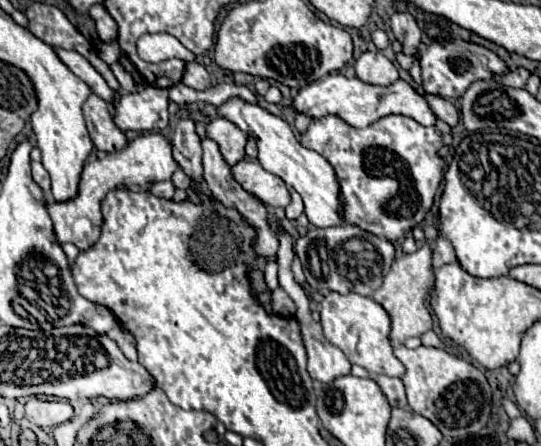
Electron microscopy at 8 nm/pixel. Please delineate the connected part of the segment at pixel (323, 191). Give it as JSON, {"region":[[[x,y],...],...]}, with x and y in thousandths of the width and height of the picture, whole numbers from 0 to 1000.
{"region":[[[429,220],[418,233],[410,233],[403,242],[403,256],[421,265],[425,274],[433,274],[444,291],[458,296],[462,309],[470,309],[477,318],[477,359],[488,372],[488,381],[518,395],[529,408],[529,417],[543,422],[558,439],[562,462],[566,462],[566,484],[584,511],[636,502],[632,439],[628,439],[625,404],[617,395],[617,377],[610,377],[610,363],[599,350],[591,350],[580,336],[562,332],[521,265],[499,256],[495,247],[488,247],[473,233],[458,233],[444,220]]]}

